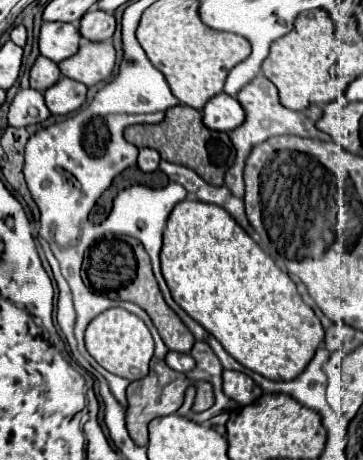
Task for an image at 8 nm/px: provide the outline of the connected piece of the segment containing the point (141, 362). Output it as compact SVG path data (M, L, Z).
M114 307L90 321L86 329L86 349L106 371L128 381L136 381L148 375L148 363L154 357L154 339L140 317L126 309Z

